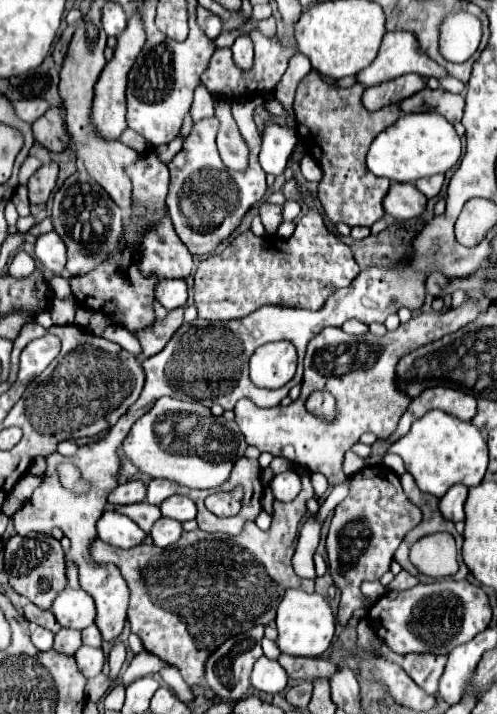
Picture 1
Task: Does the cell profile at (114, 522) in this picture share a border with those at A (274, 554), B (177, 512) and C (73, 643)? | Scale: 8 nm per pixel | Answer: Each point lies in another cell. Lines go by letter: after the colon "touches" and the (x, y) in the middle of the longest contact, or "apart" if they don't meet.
A: touches (117, 546)
B: apart
C: apart

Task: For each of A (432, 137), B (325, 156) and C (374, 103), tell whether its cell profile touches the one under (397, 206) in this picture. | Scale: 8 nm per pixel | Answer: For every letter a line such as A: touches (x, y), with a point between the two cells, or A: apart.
A: touches (403, 182)
B: touches (383, 198)
C: apart

